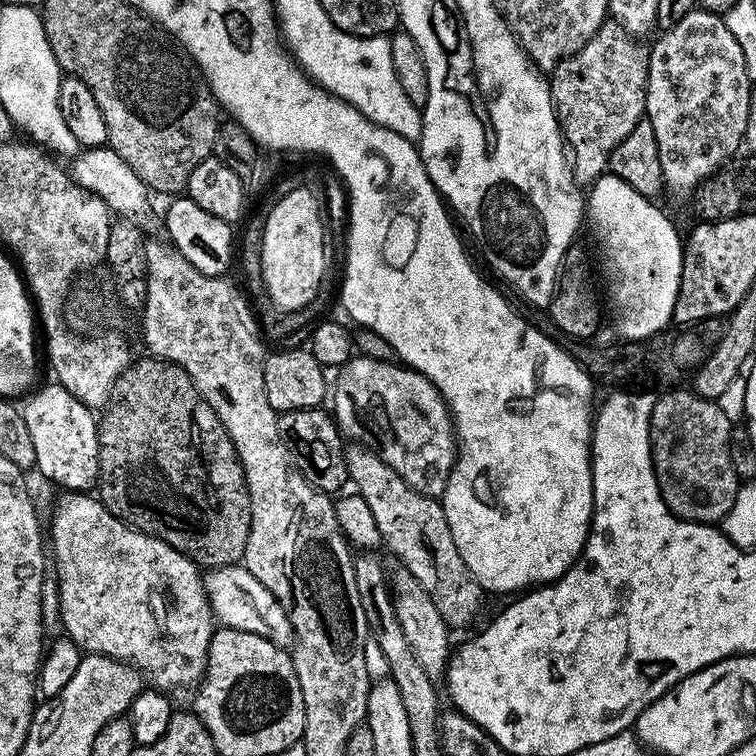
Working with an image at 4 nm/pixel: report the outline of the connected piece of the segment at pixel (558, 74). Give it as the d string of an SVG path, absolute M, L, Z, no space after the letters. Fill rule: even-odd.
M605 22L586 42L580 52L568 56L550 73L552 103L556 106L556 117L560 120L560 130L570 153L572 177L581 186L590 186L608 172L608 159L614 149L621 147L631 137L634 126L645 119L644 99L647 94L648 52L640 49L635 39L629 36L622 25Z

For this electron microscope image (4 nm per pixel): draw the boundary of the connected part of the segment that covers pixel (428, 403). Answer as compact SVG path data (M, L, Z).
M353 355L335 373L336 380L334 376L330 388L330 411L336 427L349 441L375 452L423 496L443 497L458 455L452 414L442 394L421 372L395 363Z

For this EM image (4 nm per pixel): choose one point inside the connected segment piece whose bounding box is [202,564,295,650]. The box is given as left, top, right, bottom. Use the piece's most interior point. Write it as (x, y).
(239, 601)

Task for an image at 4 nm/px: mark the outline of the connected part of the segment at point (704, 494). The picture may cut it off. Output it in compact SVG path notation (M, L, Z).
M672 388L656 396L654 410L648 419L652 468L656 471L656 481L666 506L678 519L715 525L723 521L730 506L734 506L734 498L742 483L734 470L734 462L730 462L730 434L734 423L726 418L717 401L702 398L695 390L685 388Z

